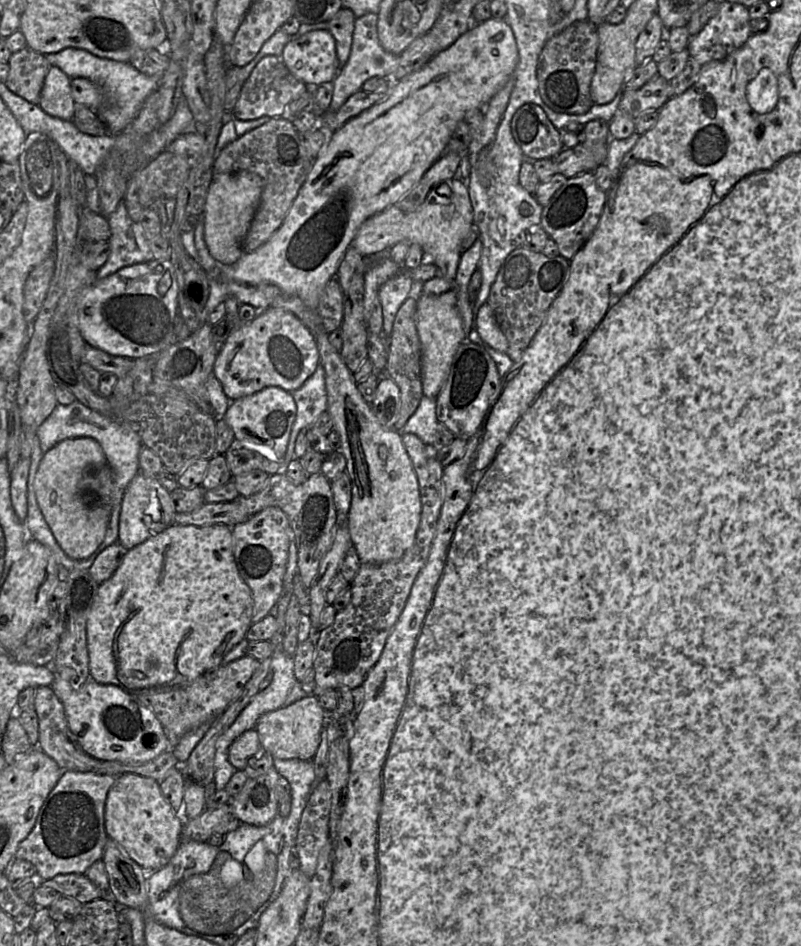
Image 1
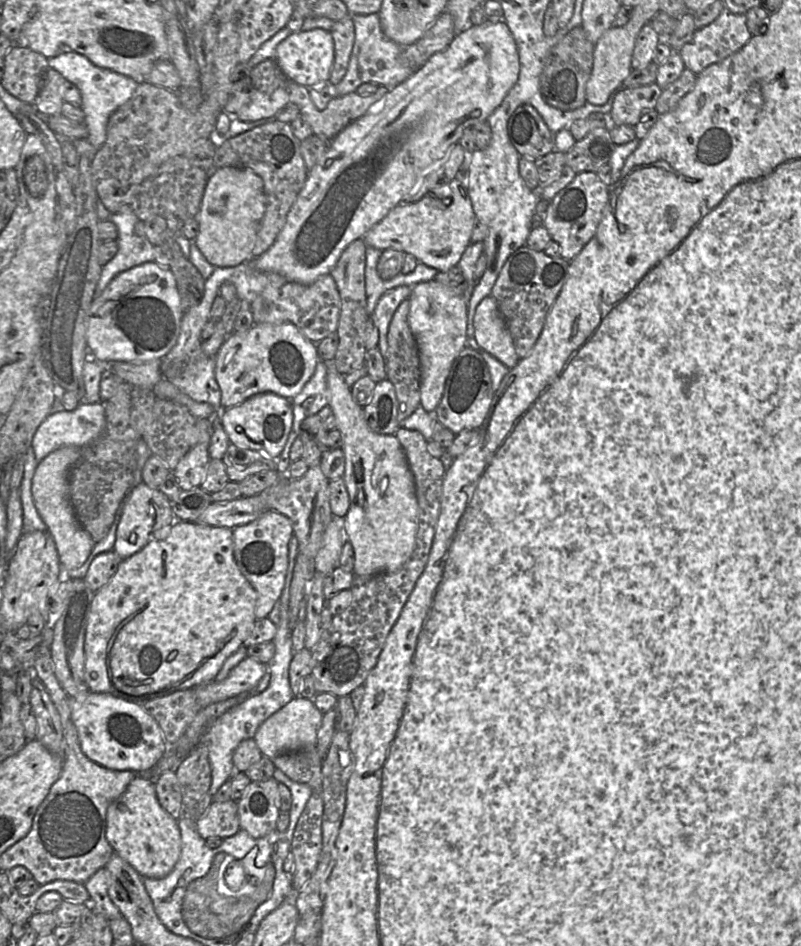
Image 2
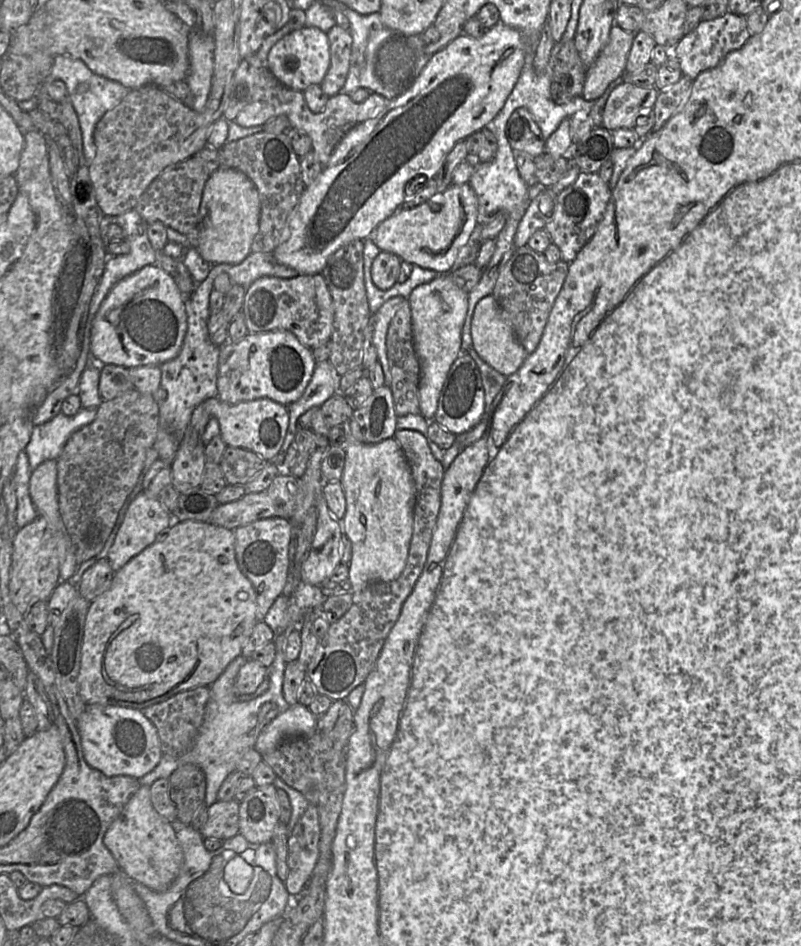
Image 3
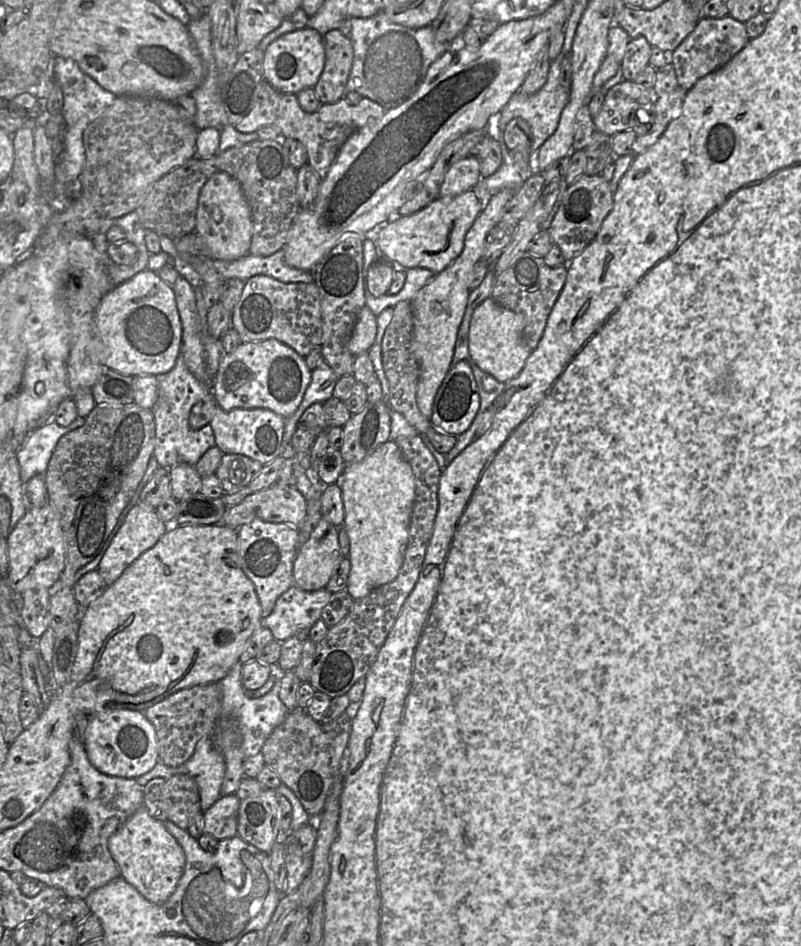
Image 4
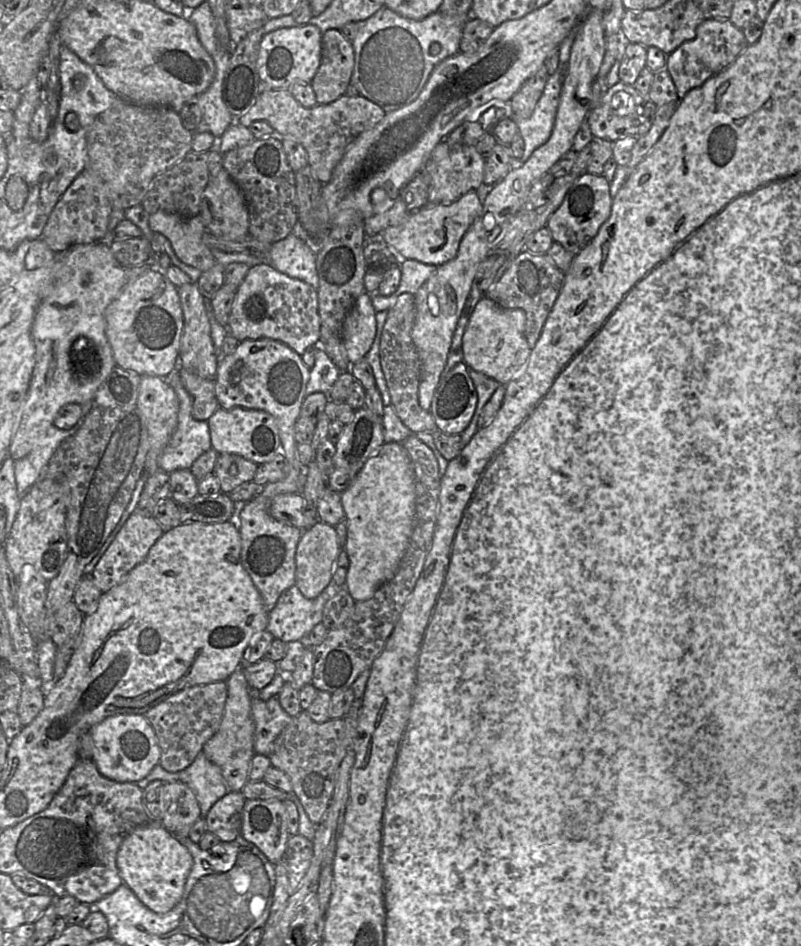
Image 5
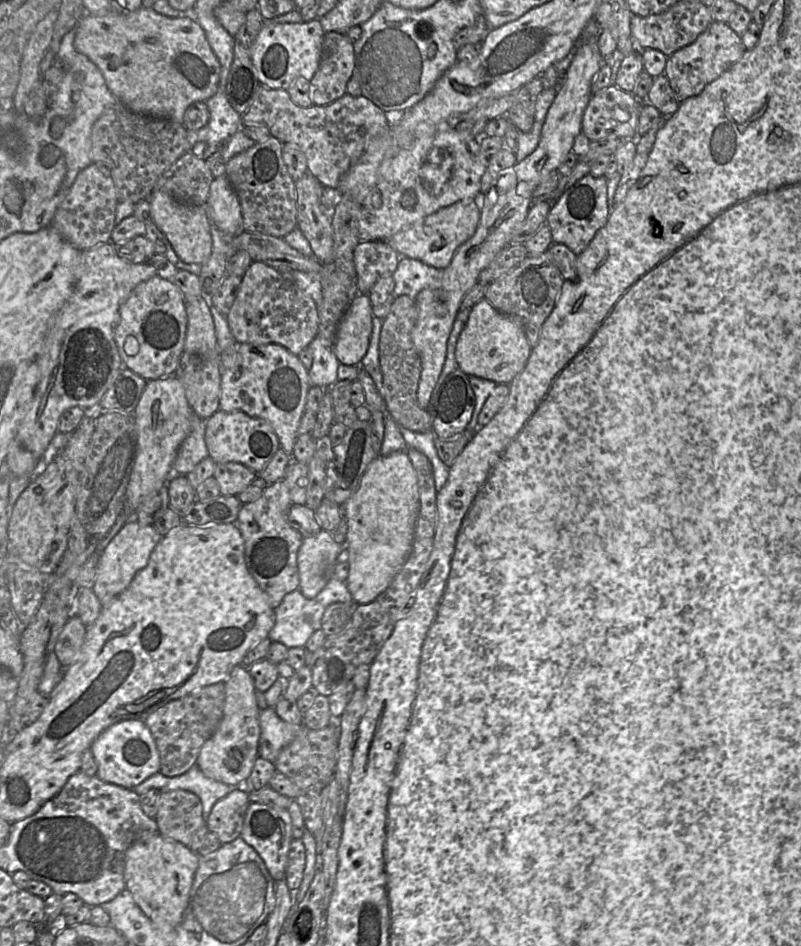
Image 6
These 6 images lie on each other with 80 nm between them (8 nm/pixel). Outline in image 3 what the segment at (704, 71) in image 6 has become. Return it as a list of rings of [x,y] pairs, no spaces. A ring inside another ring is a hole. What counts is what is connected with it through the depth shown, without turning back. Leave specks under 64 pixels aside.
[[[727,11],[715,19],[701,21],[683,36],[671,53],[677,58],[682,74],[695,80],[700,73],[718,66],[728,54],[743,47],[750,37],[746,17]]]

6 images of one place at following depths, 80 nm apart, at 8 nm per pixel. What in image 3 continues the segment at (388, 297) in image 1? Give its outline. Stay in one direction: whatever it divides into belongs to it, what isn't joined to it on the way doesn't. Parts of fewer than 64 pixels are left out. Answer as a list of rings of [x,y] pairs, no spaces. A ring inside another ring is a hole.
[[[394,296],[382,304],[382,306],[372,314],[373,337],[372,343],[376,348],[378,362],[382,366],[384,373],[384,385],[390,387],[391,375],[388,366],[386,352],[386,335],[389,324],[404,301],[402,296]]]

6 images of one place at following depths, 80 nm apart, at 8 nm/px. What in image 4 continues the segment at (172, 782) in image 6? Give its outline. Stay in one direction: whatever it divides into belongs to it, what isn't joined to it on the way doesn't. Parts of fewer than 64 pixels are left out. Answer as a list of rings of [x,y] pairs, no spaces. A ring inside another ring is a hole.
[[[214,735],[202,738],[192,756],[178,767],[169,767],[160,760],[146,774],[136,778],[142,788],[153,778],[165,780],[177,774],[192,777],[199,791],[200,811],[205,812],[221,796],[221,785],[225,775],[225,762],[214,745]]]

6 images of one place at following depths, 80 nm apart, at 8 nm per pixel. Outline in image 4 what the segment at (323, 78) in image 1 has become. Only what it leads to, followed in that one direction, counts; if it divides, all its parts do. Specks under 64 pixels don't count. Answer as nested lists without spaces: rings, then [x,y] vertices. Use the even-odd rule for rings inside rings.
[[[305,27],[286,33],[269,44],[264,51],[263,79],[291,91],[315,87],[325,66],[324,37],[315,29]]]

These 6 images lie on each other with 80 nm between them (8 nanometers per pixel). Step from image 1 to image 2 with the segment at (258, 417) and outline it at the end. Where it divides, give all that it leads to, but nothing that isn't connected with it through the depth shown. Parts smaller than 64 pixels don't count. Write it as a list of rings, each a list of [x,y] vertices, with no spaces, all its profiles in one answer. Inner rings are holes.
[[[273,392],[252,395],[243,402],[222,409],[220,424],[230,443],[241,448],[260,451],[269,459],[277,459],[281,454],[293,423],[293,410],[290,399]]]

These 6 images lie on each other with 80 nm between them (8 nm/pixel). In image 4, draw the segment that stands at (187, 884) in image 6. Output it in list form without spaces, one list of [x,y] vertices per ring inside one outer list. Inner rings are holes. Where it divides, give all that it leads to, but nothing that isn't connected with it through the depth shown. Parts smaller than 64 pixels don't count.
[[[144,806],[138,808],[109,838],[108,848],[120,870],[120,876],[133,885],[147,900],[155,904],[167,901],[184,872],[186,858],[182,847],[167,831],[164,823],[153,819]]]

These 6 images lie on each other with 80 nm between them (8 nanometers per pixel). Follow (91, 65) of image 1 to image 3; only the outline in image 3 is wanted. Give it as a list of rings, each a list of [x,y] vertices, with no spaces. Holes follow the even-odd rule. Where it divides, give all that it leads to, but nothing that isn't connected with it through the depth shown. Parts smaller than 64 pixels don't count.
[[[54,56],[51,76],[66,85],[67,97],[77,114],[82,132],[83,156],[85,162],[90,165],[96,155],[96,146],[93,138],[96,124],[106,112],[116,107],[125,98],[130,89],[119,82],[93,73],[82,60],[69,56]]]

